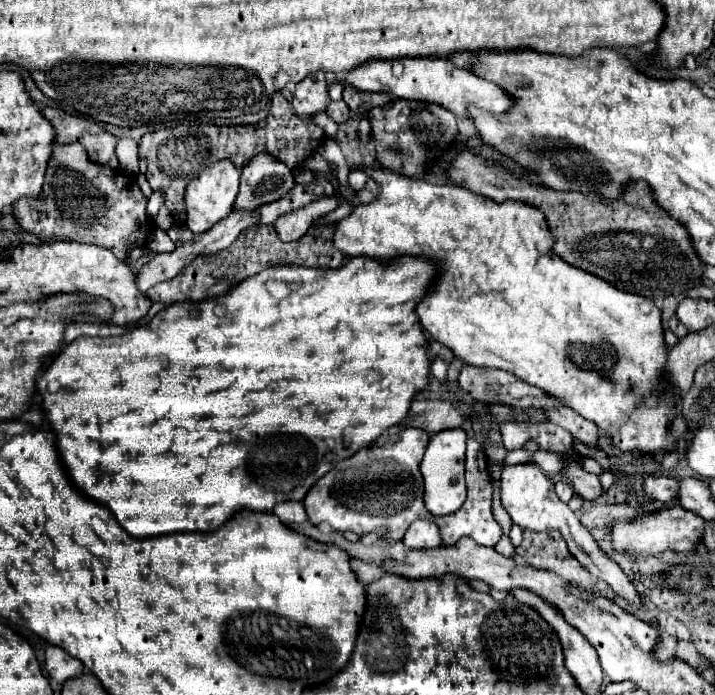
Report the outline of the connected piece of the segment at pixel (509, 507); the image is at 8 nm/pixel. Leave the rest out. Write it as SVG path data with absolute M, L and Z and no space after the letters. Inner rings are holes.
M532 462L528 464L516 464L516 466L504 466L502 478L500 478L500 496L502 496L502 506L510 514L512 522L518 524L522 530L532 530L532 532L542 532L542 530L560 530L564 536L570 552L580 560L580 564L590 570L594 576L600 580L608 582L610 588L616 592L616 596L624 598L636 608L642 608L642 598L638 590L632 586L630 578L624 574L624 570L608 556L604 554L596 542L592 542L588 530L580 524L578 516L570 510L566 502L562 502L556 492L554 492L554 482Z

